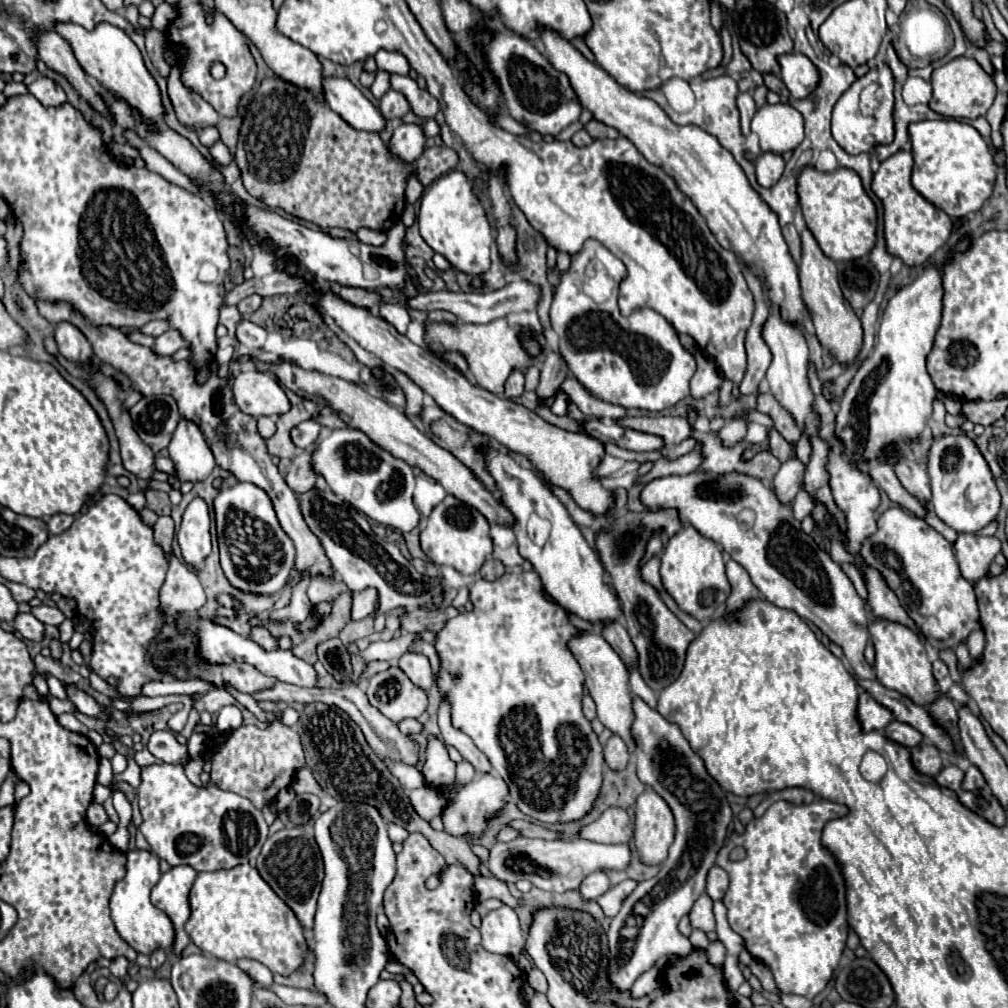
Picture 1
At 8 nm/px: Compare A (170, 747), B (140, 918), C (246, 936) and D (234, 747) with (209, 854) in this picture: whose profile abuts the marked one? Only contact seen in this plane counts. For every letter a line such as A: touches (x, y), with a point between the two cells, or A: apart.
A: touches (172, 763)
B: touches (154, 853)
C: touches (227, 868)
D: touches (238, 795)

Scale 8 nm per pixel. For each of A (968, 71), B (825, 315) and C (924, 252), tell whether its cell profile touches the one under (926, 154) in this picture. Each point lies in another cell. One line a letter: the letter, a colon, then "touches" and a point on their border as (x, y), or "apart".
A: touches (949, 118)
B: apart
C: touches (923, 195)

